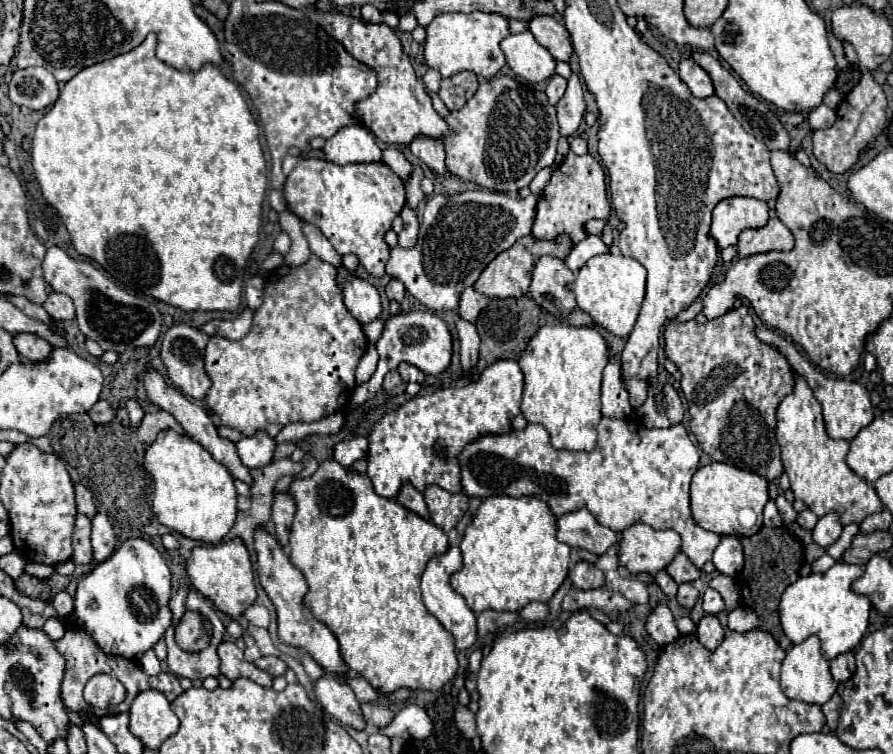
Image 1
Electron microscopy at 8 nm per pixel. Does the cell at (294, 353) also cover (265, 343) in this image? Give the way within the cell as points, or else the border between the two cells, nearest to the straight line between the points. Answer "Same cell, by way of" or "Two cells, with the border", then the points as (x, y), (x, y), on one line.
Same cell, by way of (282, 342)

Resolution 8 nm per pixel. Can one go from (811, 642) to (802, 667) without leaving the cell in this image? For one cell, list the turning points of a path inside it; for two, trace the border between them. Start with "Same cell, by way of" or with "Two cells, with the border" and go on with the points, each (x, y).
Same cell, by way of (804, 660)

